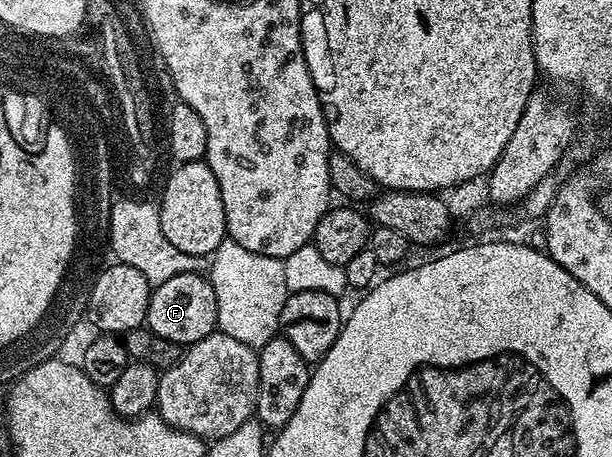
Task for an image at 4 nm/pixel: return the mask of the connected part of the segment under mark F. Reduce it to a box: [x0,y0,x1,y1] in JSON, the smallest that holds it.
[145,271,217,345]

